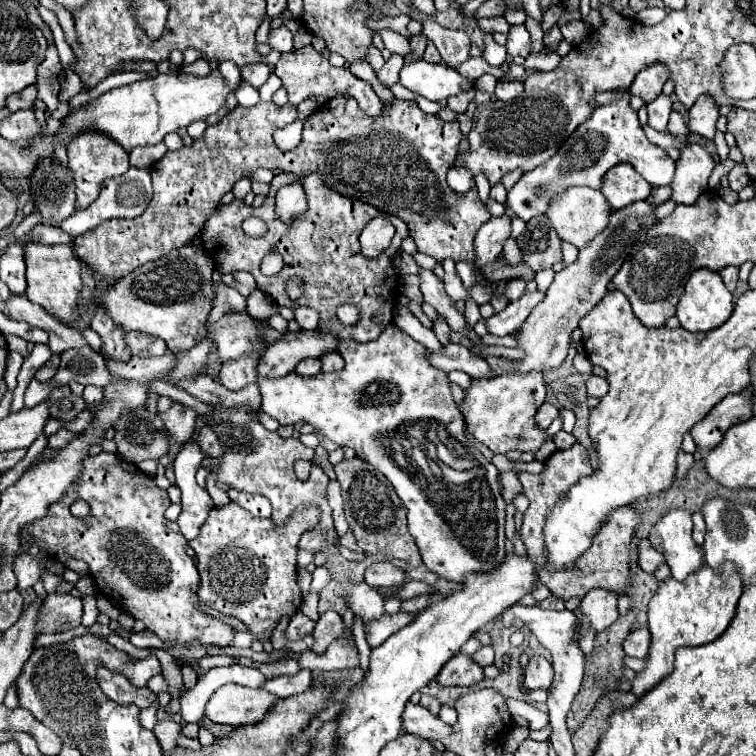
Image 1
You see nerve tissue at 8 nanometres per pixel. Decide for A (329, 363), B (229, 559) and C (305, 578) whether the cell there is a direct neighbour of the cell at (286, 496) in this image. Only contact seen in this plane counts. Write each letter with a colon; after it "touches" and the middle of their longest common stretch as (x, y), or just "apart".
A: apart
B: touches (294, 511)
C: apart

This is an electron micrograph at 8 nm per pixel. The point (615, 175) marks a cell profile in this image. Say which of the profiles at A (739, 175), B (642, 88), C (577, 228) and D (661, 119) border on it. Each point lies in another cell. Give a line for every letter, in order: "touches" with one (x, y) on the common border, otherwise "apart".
A: apart
B: apart
C: touches (607, 200)
D: apart

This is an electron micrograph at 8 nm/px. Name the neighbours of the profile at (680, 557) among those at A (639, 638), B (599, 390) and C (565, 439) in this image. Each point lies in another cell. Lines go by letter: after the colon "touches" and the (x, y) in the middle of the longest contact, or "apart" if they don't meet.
A: apart
B: apart
C: apart

